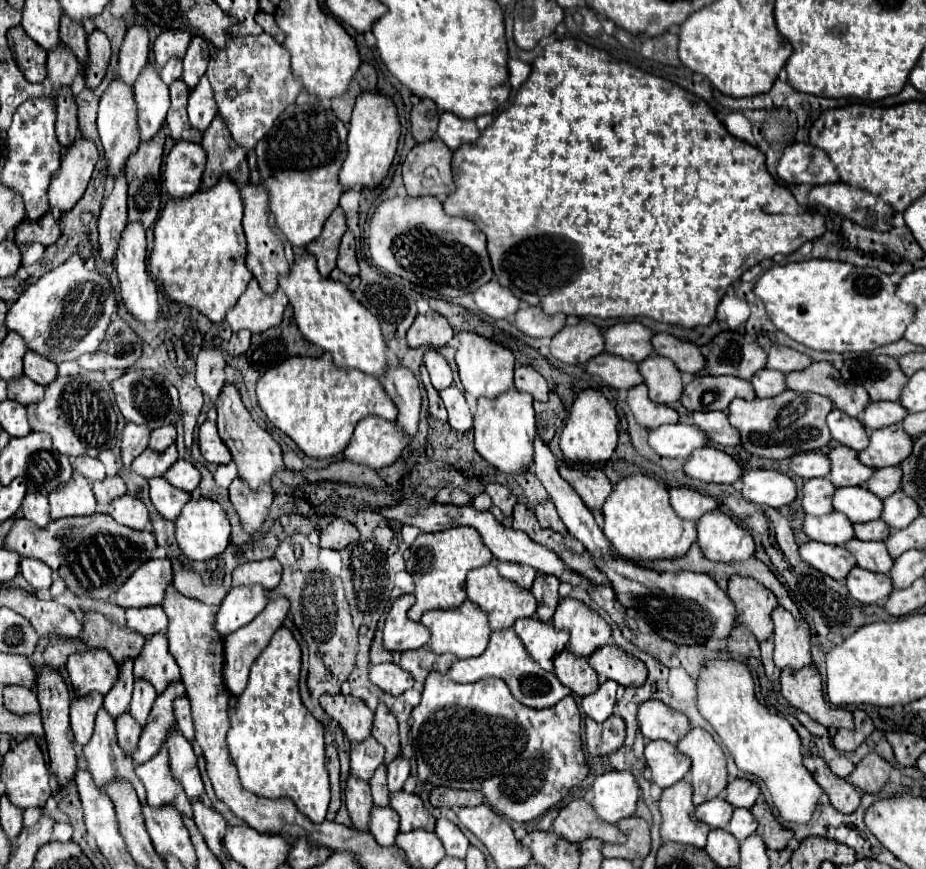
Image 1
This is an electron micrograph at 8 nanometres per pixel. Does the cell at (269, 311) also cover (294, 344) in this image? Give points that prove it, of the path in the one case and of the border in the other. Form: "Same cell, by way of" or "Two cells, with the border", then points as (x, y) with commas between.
Two cells, with the border (251, 335), (265, 332), (268, 328), (280, 325), (283, 320), (283, 313), (287, 305), (289, 305)

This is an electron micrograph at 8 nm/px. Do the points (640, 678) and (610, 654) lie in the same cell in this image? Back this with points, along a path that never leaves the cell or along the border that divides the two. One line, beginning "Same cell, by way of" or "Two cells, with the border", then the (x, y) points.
Same cell, by way of (623, 670)

